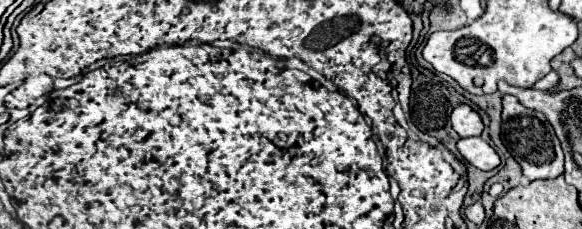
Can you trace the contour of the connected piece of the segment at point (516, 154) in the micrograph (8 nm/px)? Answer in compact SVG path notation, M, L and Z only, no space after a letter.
M503 96L501 134L503 134L505 146L509 148L513 158L519 162L521 172L527 180L557 178L563 174L563 150L551 124L547 124L547 118L541 112L523 108L519 100L515 100L515 96Z

